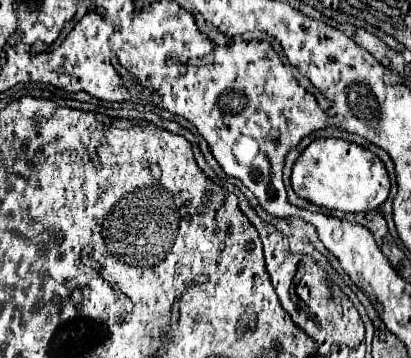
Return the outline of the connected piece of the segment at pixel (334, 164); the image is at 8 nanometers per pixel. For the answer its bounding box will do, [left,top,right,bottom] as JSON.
[290,138,390,212]

